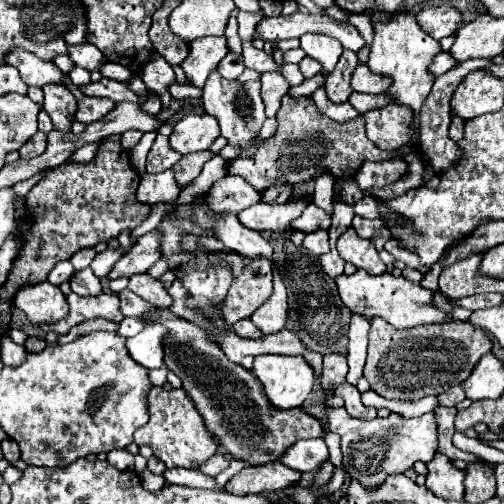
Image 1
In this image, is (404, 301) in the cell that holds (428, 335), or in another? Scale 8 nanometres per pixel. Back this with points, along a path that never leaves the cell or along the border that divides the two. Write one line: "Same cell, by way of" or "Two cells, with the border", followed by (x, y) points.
Two cells, with the border (370, 321), (374, 318), (384, 319), (394, 328), (406, 329), (414, 326), (444, 323), (452, 319)

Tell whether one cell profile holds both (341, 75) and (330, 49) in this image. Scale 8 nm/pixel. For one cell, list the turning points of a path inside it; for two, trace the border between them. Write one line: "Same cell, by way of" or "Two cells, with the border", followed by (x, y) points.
Two cells, with the border (327, 73), (330, 73), (336, 67), (336, 64), (338, 63), (338, 60), (340, 59), (340, 56), (342, 56), (343, 51), (345, 49)

